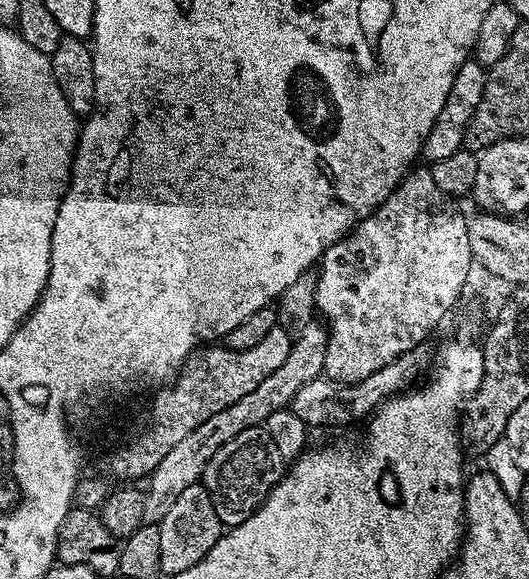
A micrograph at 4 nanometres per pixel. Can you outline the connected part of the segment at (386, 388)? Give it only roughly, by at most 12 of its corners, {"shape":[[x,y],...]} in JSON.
{"shape":[[404,352],[354,384],[307,382],[291,411],[313,430],[366,421],[418,383]]}

